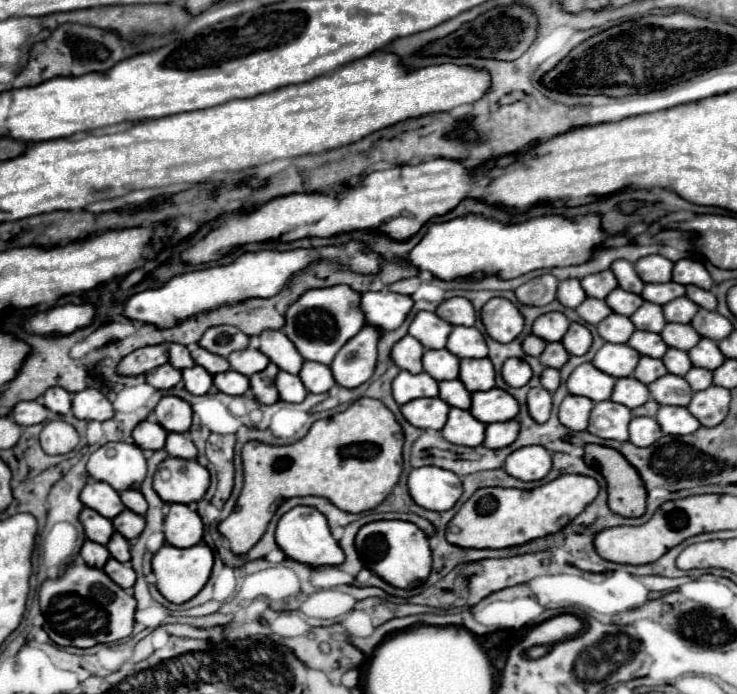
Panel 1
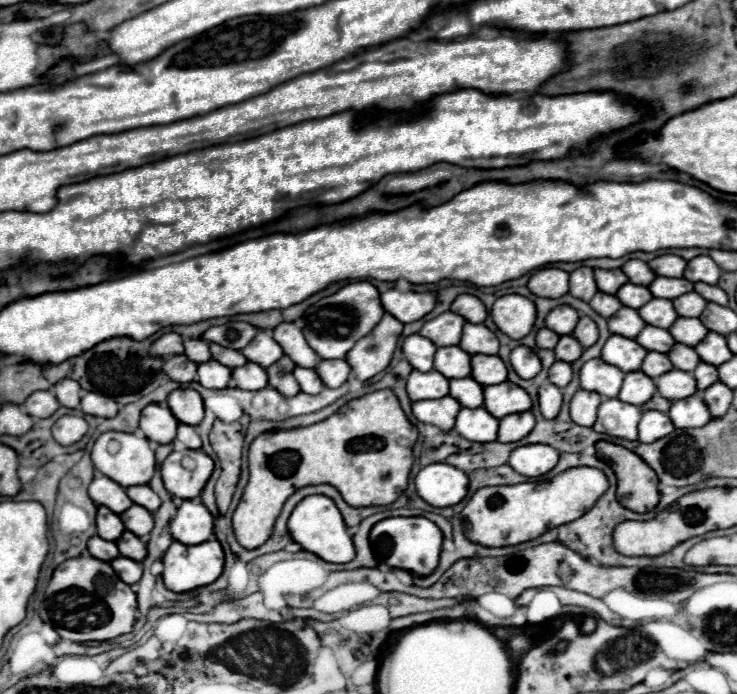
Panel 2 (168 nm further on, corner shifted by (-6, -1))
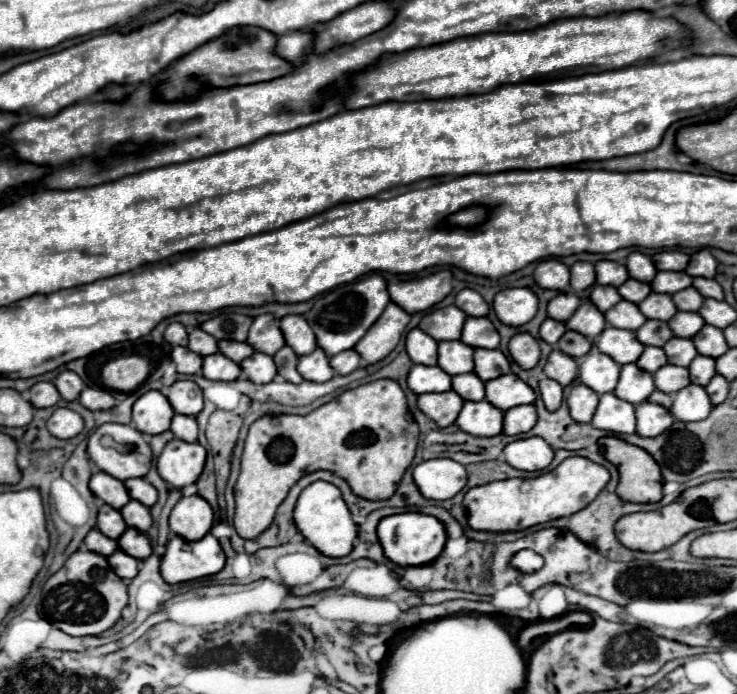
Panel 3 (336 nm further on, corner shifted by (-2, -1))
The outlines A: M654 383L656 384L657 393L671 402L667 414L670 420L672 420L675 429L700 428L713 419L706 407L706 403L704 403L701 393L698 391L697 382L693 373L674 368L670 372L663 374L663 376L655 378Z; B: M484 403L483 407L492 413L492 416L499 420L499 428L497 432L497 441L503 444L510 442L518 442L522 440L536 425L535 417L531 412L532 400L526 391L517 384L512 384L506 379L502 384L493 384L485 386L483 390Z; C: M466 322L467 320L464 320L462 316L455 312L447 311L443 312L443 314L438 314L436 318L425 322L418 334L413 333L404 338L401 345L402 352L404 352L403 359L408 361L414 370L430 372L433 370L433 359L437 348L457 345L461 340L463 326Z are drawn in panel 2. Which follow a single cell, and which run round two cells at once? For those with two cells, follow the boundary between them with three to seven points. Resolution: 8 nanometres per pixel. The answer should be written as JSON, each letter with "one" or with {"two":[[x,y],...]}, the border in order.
{"A":{"two":[[698,393],[696,392],[684,399],[676,399],[671,403]]},"B":{"two":[[529,410],[510,413],[504,415],[499,420]]},"C":{"two":[[419,334],[427,337],[437,347]]}}

